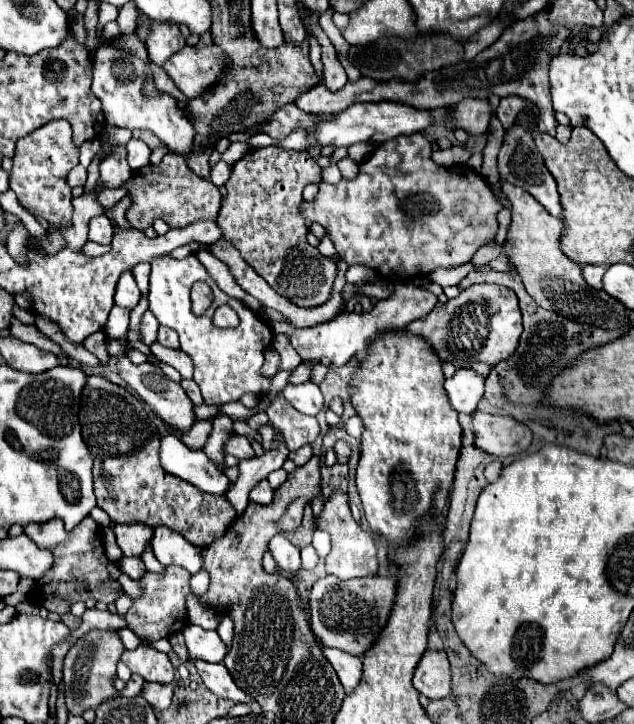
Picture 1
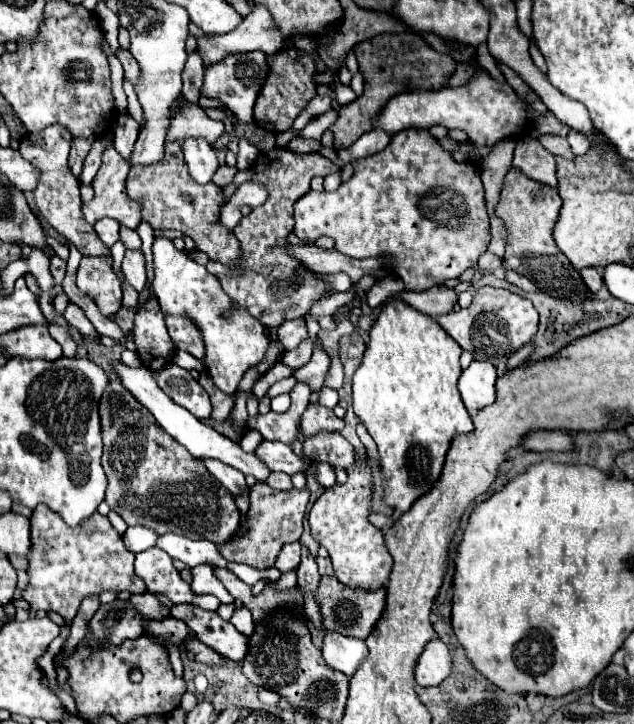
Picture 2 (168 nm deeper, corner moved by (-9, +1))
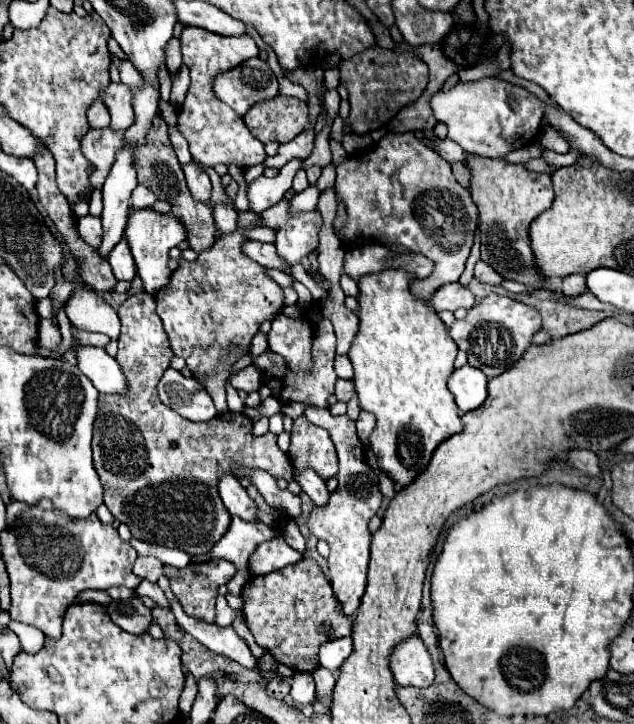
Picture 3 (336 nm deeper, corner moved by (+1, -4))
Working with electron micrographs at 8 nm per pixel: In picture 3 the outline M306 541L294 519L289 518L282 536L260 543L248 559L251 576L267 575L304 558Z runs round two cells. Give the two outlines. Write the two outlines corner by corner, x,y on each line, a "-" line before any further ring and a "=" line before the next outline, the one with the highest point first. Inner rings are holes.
288,519
288,523
286,523
282,536
284,540
293,547
293,549
301,551
301,553
304,554
307,547
306,541
302,536
302,533
300,533
300,529
298,529
298,525
296,525
294,519
=
280,536
264,541
256,547
248,559
248,570
251,576
267,575
303,558
301,551
293,549
283,536

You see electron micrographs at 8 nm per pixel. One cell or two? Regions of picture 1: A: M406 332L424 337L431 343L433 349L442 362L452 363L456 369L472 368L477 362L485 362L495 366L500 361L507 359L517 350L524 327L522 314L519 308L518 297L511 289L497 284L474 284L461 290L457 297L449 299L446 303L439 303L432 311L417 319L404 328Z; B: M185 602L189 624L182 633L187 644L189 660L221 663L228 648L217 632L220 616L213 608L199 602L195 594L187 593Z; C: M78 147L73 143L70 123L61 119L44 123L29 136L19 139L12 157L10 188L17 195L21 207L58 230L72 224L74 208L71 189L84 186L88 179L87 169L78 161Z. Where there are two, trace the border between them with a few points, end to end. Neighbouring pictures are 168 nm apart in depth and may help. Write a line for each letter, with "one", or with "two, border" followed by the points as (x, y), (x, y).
A: one
B: two, border (189, 624), (198, 624), (204, 628), (216, 630)
C: two, border (78, 164), (66, 176), (66, 181), (72, 187)

